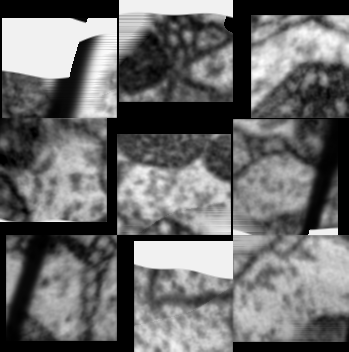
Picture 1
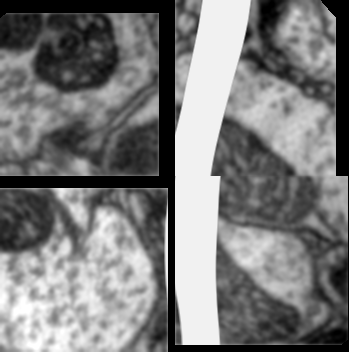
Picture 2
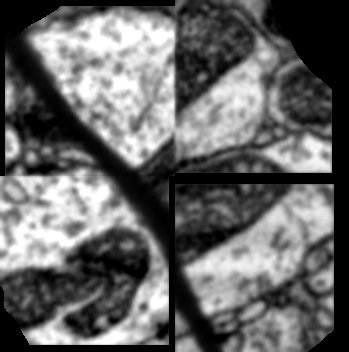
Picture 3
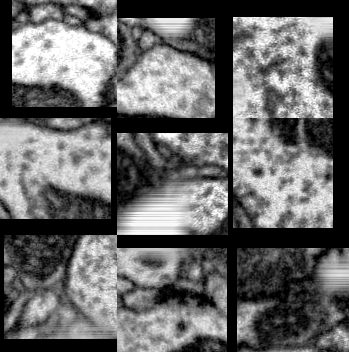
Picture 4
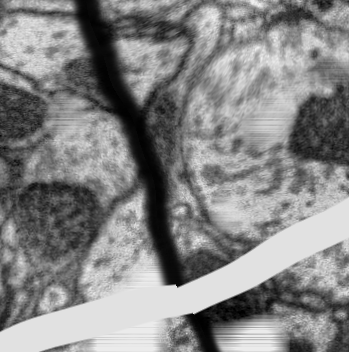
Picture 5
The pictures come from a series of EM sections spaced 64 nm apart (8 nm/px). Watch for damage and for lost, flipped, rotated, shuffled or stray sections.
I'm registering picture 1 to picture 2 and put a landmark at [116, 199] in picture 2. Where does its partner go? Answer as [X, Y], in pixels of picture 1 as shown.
[12, 189]

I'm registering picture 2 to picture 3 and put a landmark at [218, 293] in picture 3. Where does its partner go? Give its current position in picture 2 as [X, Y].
[267, 95]

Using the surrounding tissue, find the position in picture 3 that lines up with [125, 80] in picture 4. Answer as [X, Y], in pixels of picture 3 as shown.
[260, 89]

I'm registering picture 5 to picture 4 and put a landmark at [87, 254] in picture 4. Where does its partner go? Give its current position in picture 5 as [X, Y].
[115, 243]

